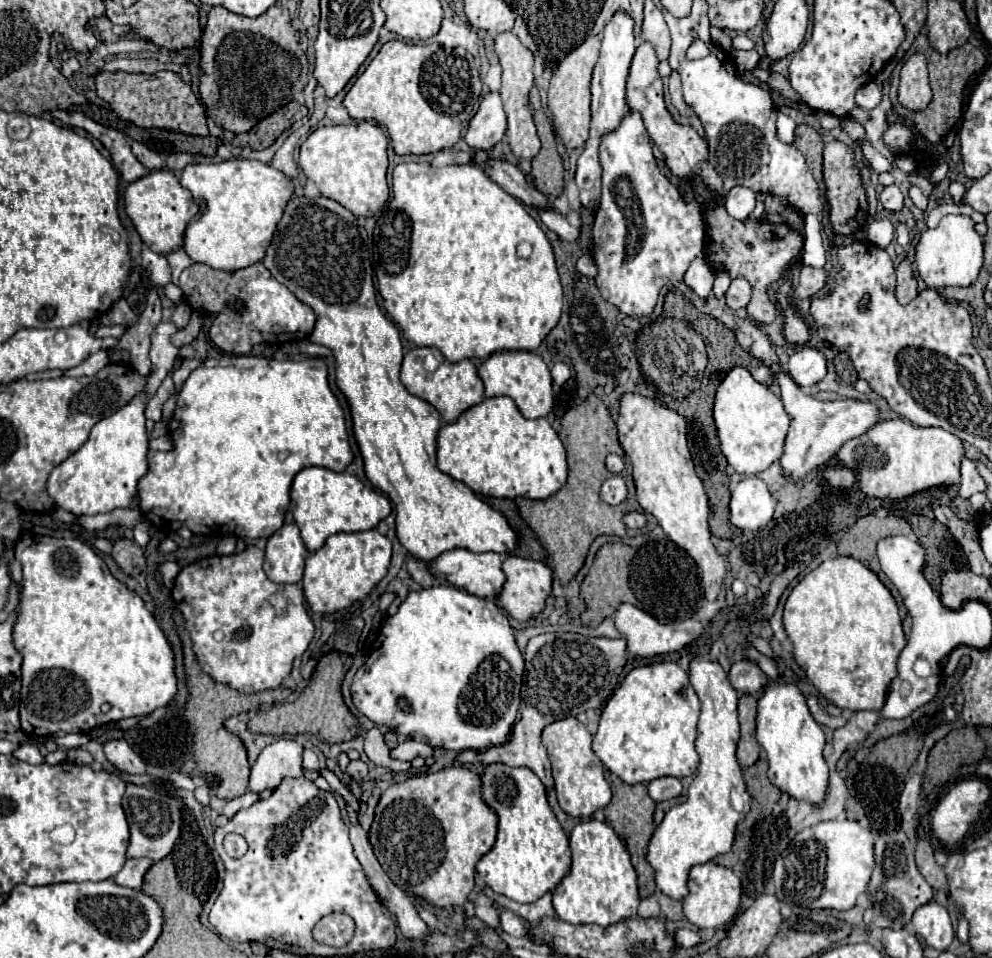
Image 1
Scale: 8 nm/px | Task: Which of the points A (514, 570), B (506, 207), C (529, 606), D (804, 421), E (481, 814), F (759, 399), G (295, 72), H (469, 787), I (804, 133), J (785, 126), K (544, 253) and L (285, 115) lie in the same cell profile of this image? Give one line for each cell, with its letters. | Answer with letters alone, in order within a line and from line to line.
A C
B K
D
E H
F
G
I
J
L

